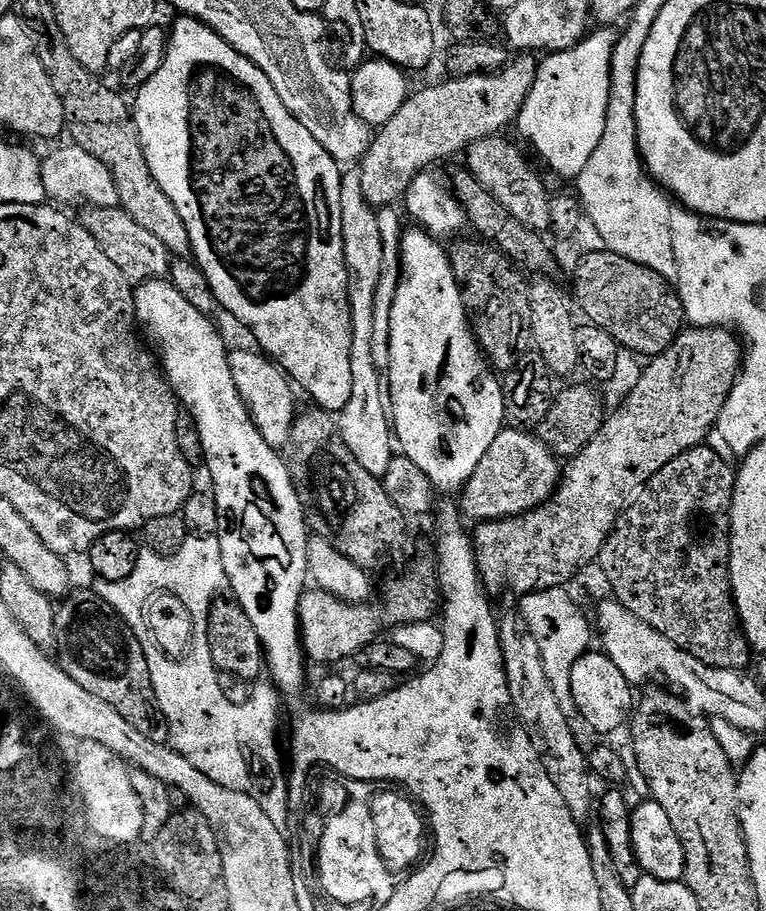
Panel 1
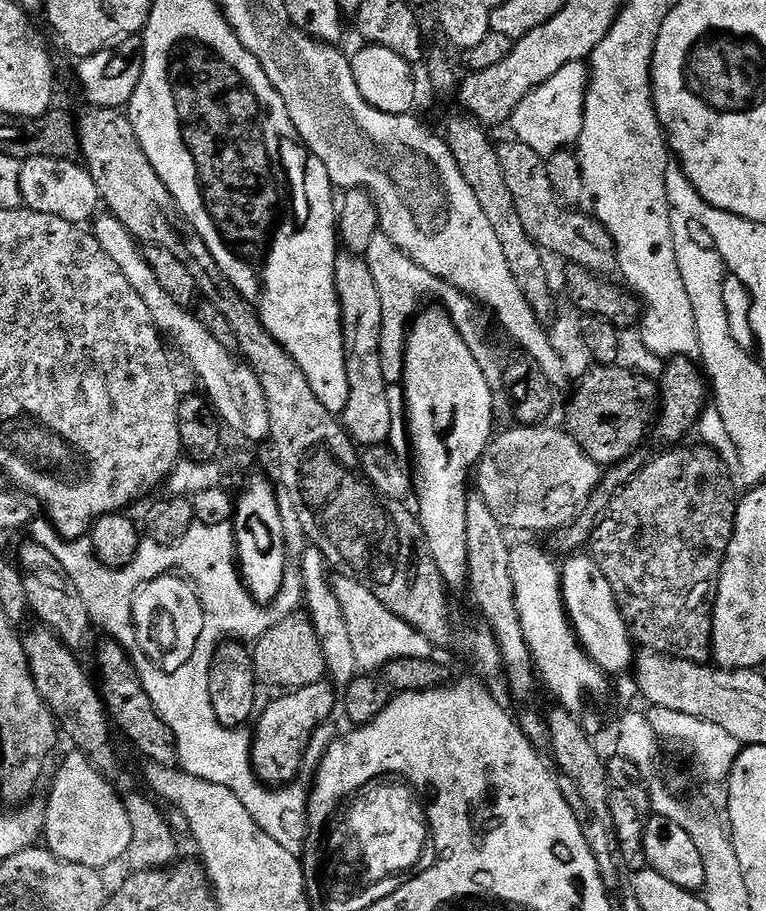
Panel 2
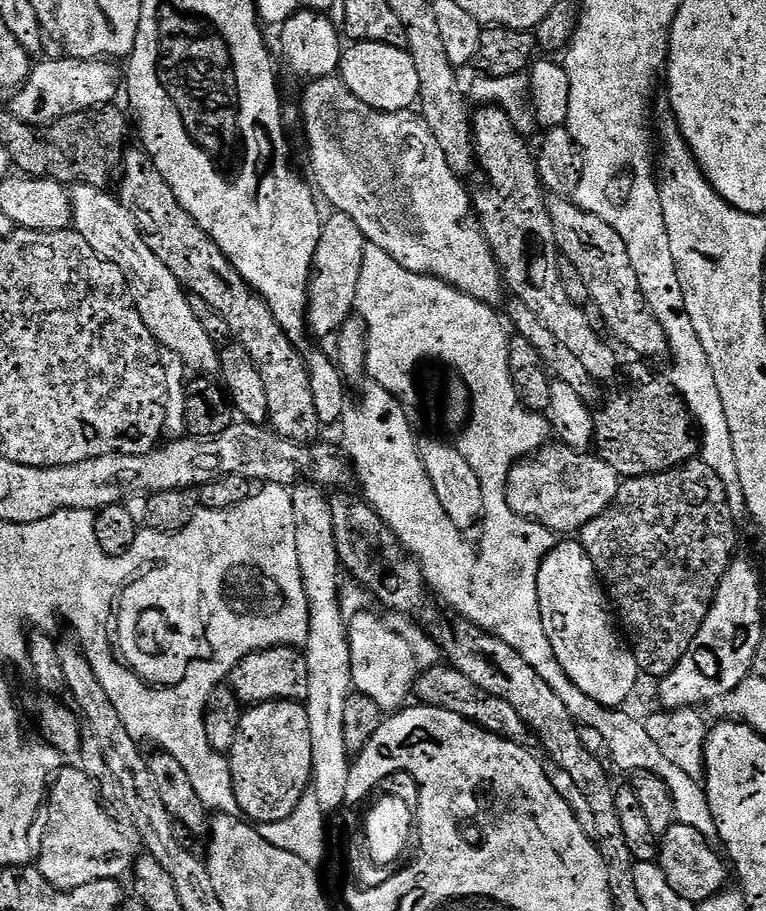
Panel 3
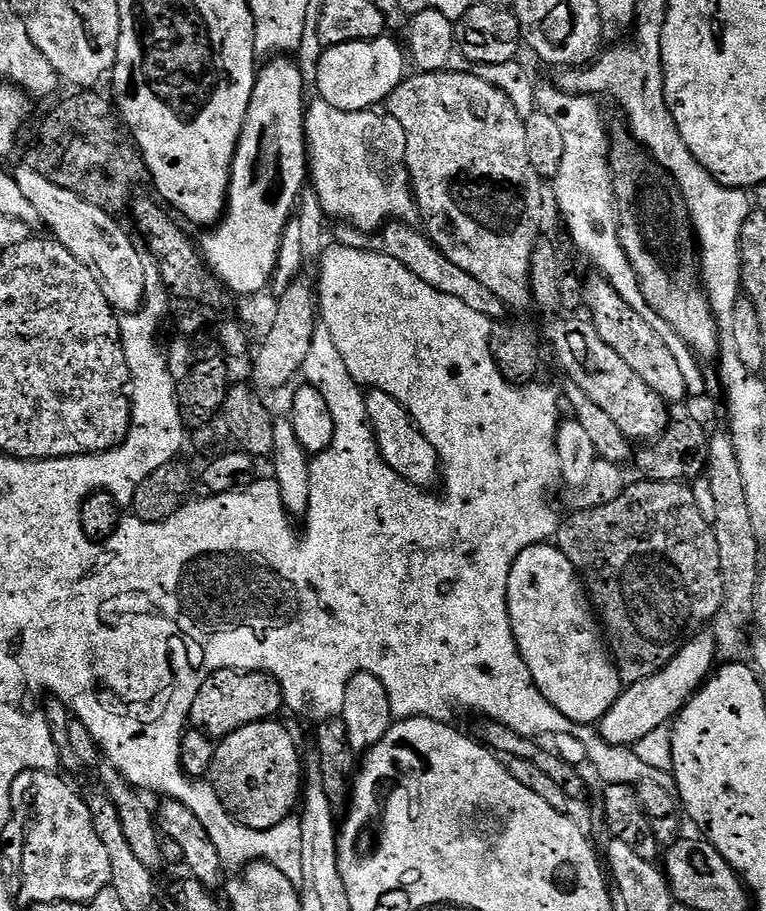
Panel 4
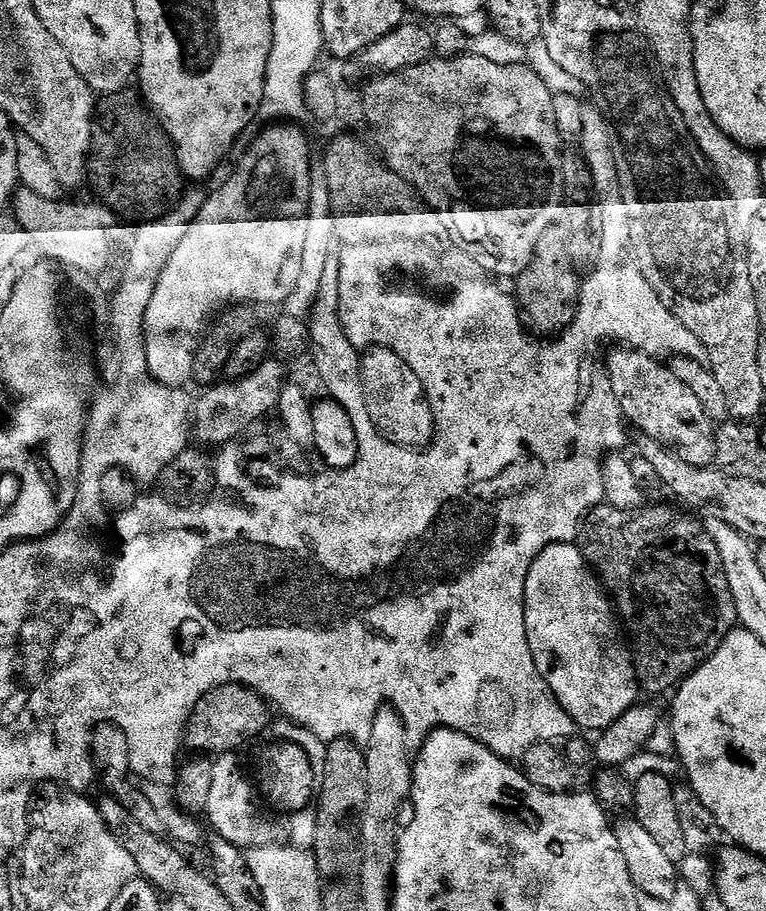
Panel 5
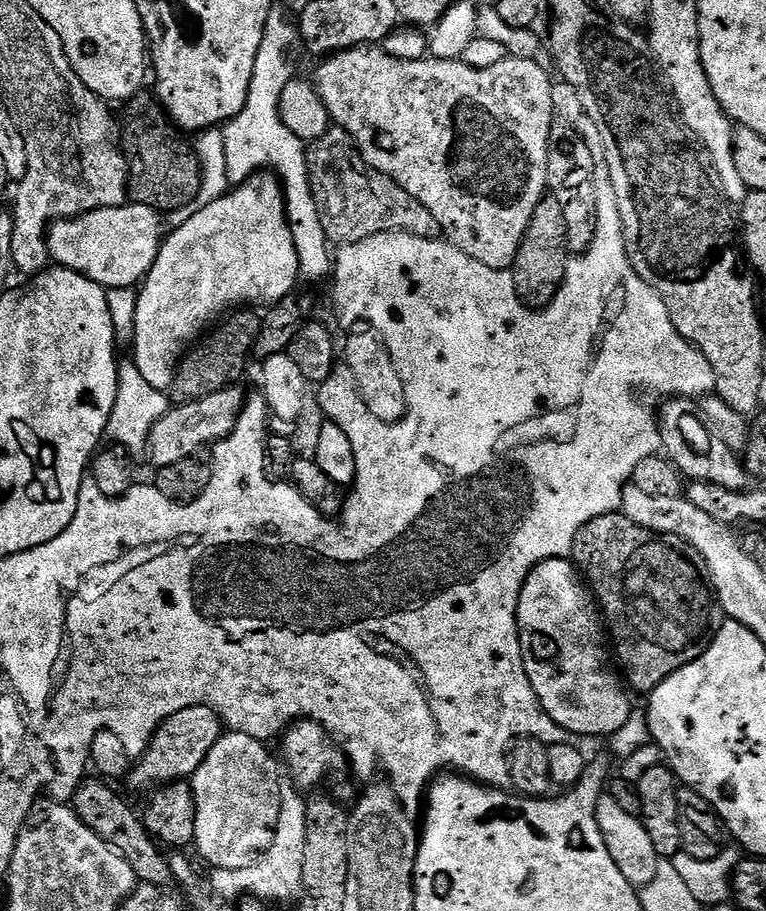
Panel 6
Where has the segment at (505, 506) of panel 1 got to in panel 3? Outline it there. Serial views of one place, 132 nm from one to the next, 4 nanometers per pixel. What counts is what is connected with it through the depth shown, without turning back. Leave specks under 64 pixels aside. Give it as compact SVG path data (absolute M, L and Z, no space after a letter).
M552 442L542 446L537 456L514 464L507 475L505 491L510 508L520 517L534 521L556 534L581 531L613 503L620 485L619 476L608 463L593 453L586 453L590 452Z

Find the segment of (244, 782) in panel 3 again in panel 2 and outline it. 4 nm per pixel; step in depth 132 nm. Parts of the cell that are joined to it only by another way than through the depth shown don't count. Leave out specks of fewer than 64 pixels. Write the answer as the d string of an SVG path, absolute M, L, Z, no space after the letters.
M323 679L310 686L298 688L272 701L264 710L261 709L256 728L253 727L252 766L261 783L269 786L286 786L293 783L297 776L306 748L314 730L328 721L335 708L338 708L337 687Z

